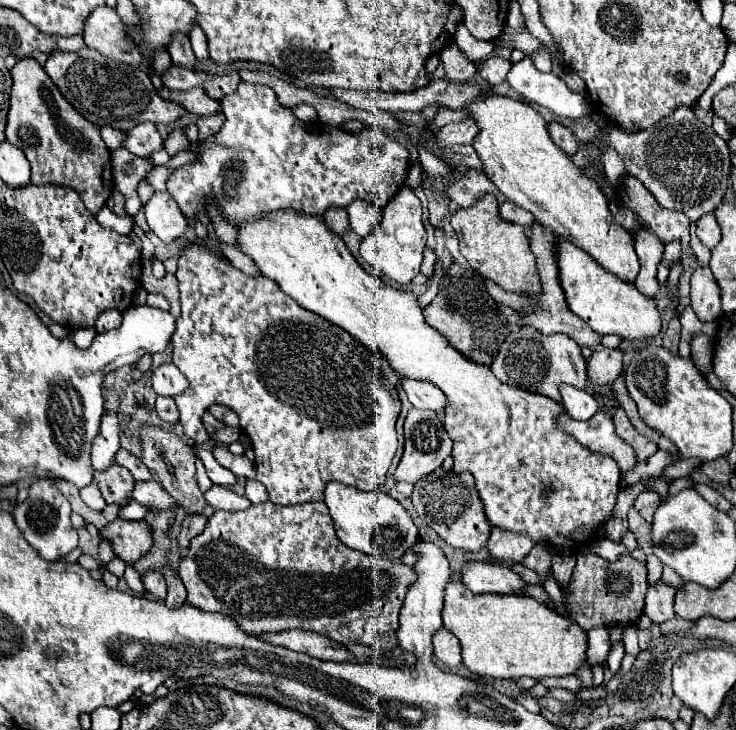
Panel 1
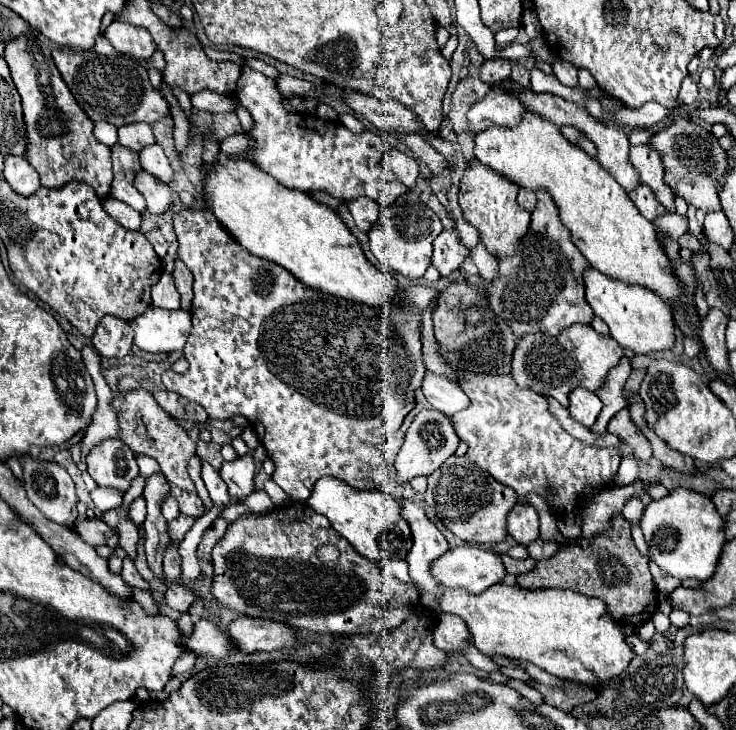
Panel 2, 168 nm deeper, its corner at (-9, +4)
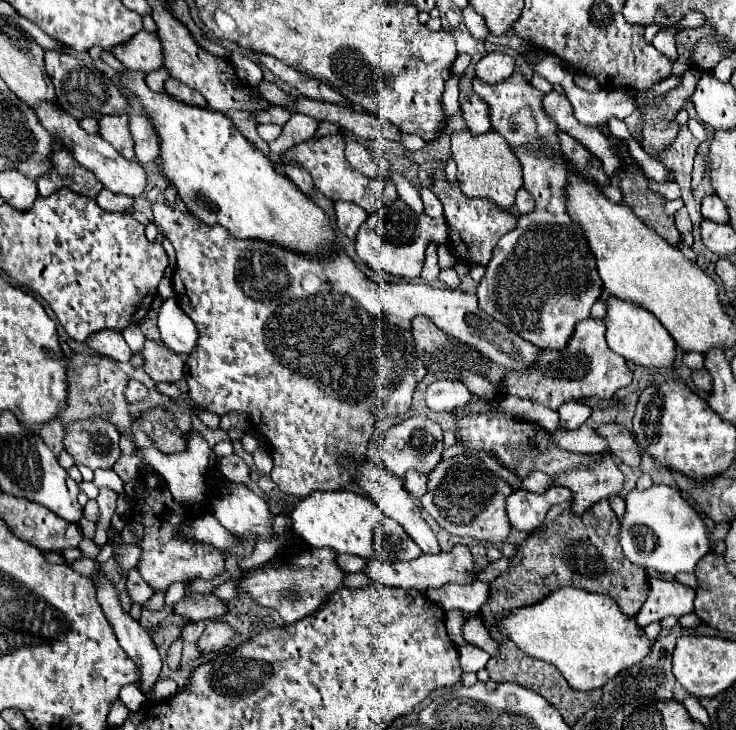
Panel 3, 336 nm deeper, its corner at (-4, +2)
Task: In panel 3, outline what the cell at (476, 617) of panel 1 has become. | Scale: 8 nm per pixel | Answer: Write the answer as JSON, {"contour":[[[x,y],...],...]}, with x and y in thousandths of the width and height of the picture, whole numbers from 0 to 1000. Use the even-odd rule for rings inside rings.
{"contour":[[[761,805],[726,830],[712,830],[709,836],[698,836],[693,844],[679,849],[679,860],[690,874],[701,879],[701,885],[709,893],[753,910],[772,932],[772,937],[780,945],[791,945],[791,948],[818,942],[840,921],[867,910],[875,899],[880,899],[889,882],[864,855],[864,847],[851,844],[829,816],[783,808],[783,805]]]}

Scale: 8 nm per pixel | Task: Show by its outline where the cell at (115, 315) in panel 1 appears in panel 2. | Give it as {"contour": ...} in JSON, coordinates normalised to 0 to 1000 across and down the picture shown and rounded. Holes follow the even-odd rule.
{"contour":[[[145,433],[132,447],[124,468],[132,477],[132,482],[143,490],[170,490],[178,482],[181,471],[178,447],[164,436]]]}

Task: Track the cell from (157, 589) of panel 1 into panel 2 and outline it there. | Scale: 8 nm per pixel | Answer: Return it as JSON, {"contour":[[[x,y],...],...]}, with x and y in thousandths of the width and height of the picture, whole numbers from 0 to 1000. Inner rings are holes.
{"contour":[[[243,800],[230,803],[227,811],[224,811],[224,825],[227,825],[227,830],[232,830],[232,833],[240,836],[240,838],[257,836],[257,827],[260,827],[262,822],[265,822],[265,814],[257,811],[254,805],[243,803]]]}

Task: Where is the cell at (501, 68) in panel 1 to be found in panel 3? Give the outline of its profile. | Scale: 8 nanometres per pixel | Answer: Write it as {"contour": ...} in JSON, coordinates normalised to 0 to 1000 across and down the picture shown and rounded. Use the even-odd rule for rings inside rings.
{"contour":[[[666,71],[647,88],[647,104],[663,115],[682,112],[696,99],[698,99],[698,82],[685,71]]]}

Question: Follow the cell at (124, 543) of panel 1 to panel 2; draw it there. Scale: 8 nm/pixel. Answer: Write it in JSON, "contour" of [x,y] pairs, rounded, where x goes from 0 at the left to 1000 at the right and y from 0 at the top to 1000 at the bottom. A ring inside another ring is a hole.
{"contour":[[[126,710],[110,718],[102,718],[99,726],[124,748],[148,748],[148,751],[162,748],[162,726],[148,723],[137,710]]]}

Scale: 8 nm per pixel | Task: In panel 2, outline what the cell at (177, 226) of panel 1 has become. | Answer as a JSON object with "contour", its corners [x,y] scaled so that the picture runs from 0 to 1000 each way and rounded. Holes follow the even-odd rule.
{"contour":[[[189,236],[183,244],[183,258],[197,268],[202,290],[205,293],[227,293],[232,288],[232,277],[235,277],[235,263],[227,252],[216,249],[213,244],[205,244],[205,238],[200,236]]]}

